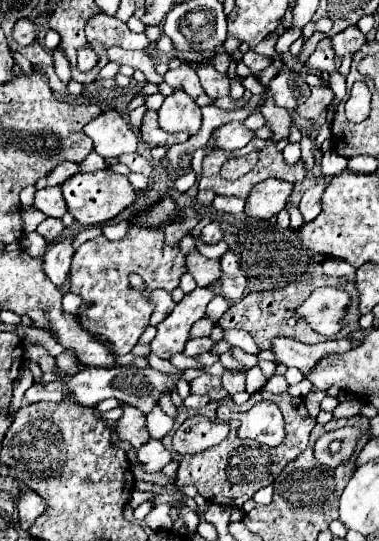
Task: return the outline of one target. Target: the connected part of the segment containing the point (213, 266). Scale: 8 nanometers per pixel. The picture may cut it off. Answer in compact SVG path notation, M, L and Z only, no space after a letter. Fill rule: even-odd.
M184 236L180 240L180 250L186 256L186 268L196 280L198 286L210 286L220 278L220 264L218 260L208 260L196 248L196 240L192 236Z

